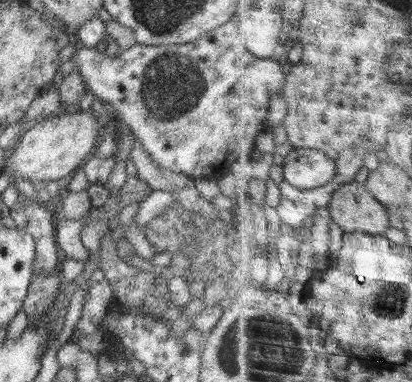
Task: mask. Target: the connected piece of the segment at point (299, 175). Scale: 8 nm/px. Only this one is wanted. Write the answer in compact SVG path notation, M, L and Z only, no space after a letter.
M296 147L283 160L285 178L302 189L325 186L338 176L338 166L324 150Z

